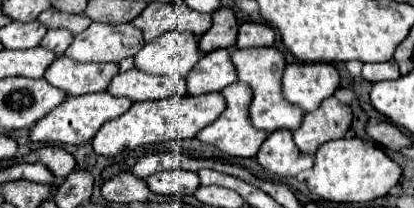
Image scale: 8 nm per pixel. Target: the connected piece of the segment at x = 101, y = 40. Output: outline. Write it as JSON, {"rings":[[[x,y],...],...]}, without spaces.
{"rings":[[[92,23],[84,33],[74,37],[66,49],[66,57],[80,63],[120,63],[122,59],[134,57],[142,47],[142,33],[130,23]]]}

